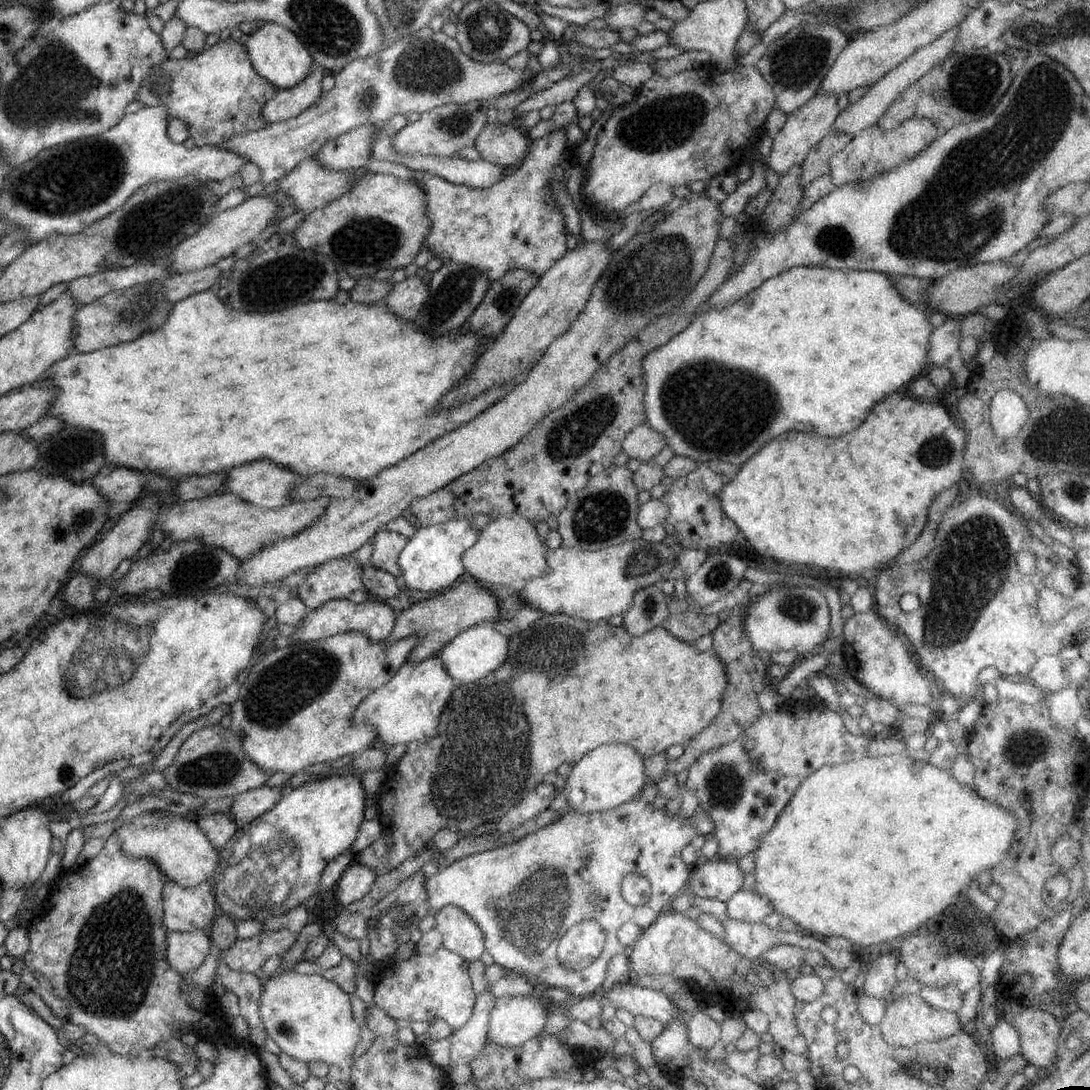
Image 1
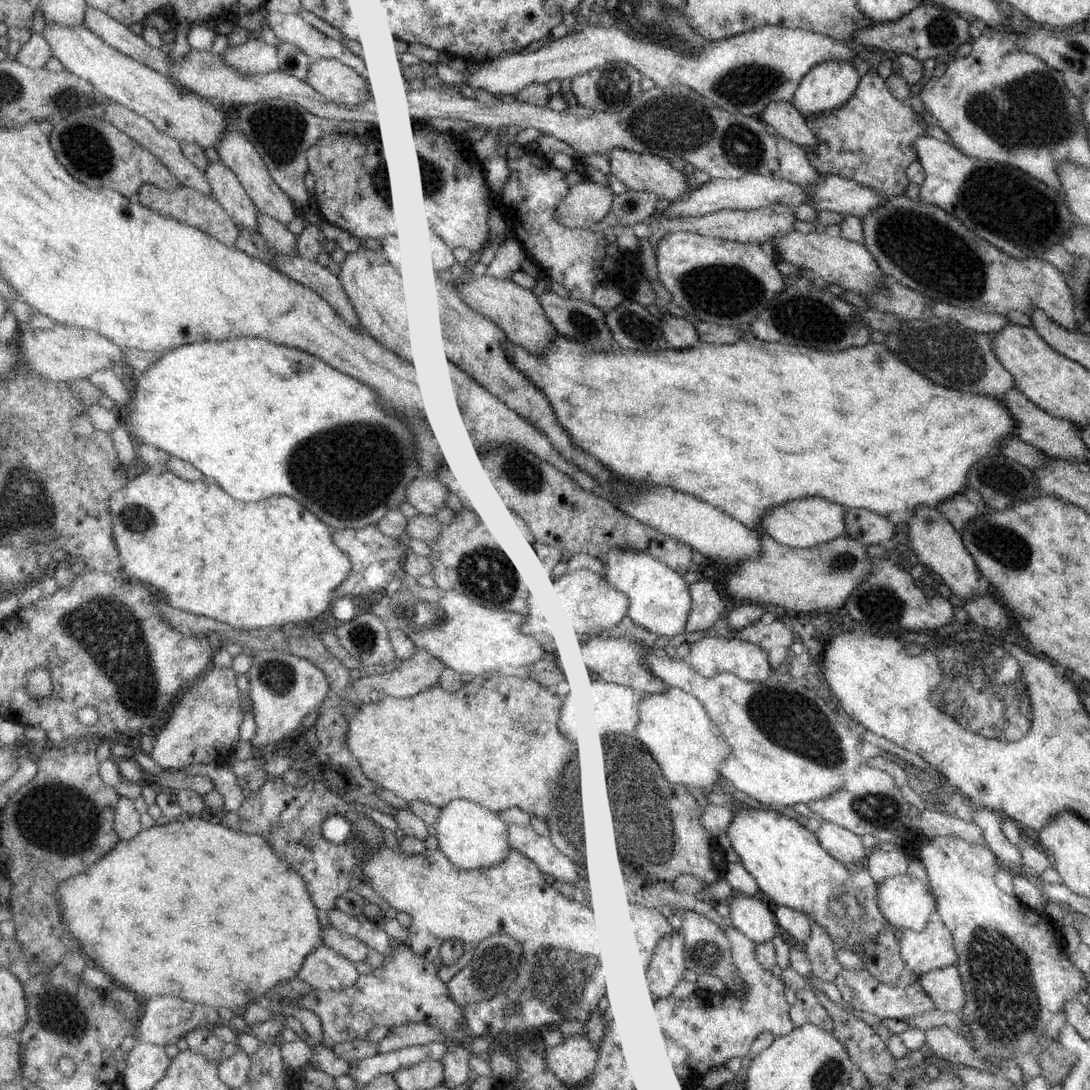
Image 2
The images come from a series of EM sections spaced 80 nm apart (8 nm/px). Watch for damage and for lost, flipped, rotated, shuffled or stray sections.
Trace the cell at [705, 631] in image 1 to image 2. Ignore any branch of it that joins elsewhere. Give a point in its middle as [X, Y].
[422, 671]

